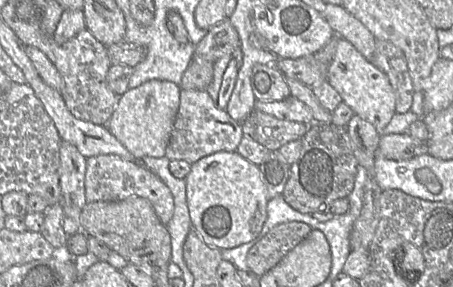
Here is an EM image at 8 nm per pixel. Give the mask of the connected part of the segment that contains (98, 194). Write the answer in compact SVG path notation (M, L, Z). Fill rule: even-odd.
M102 154L87 158L85 198L87 202L122 201L137 195L148 199L160 221L166 225L174 213L174 198L168 186L139 161L129 161L116 154Z

